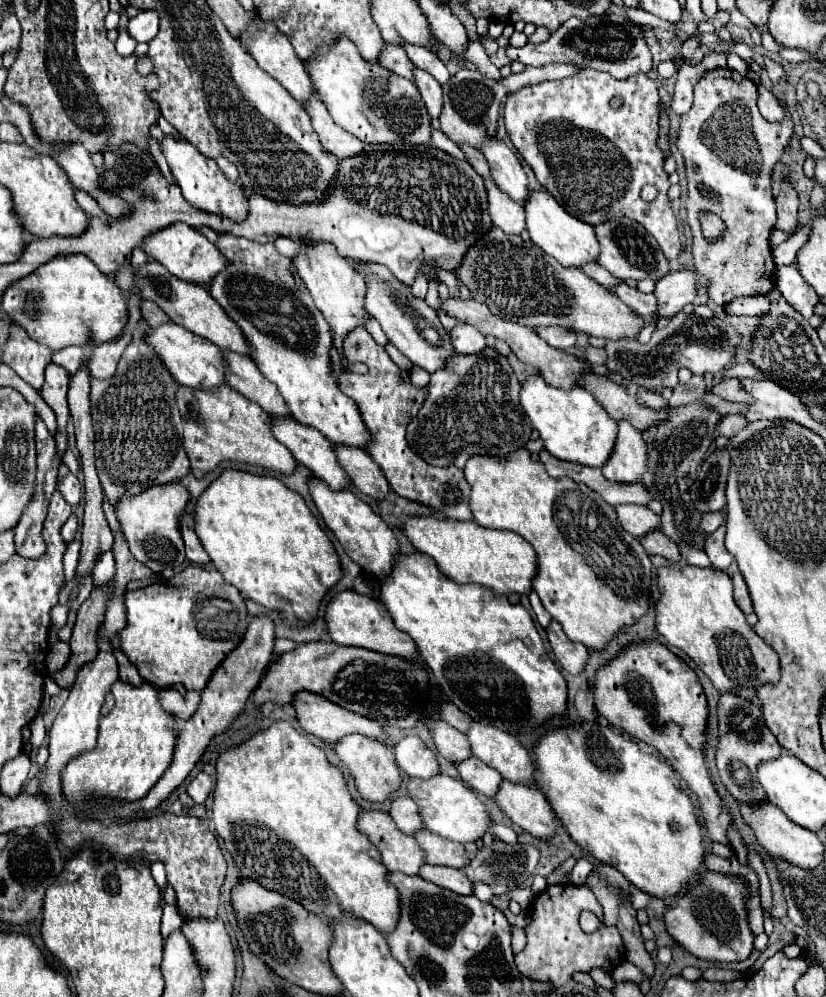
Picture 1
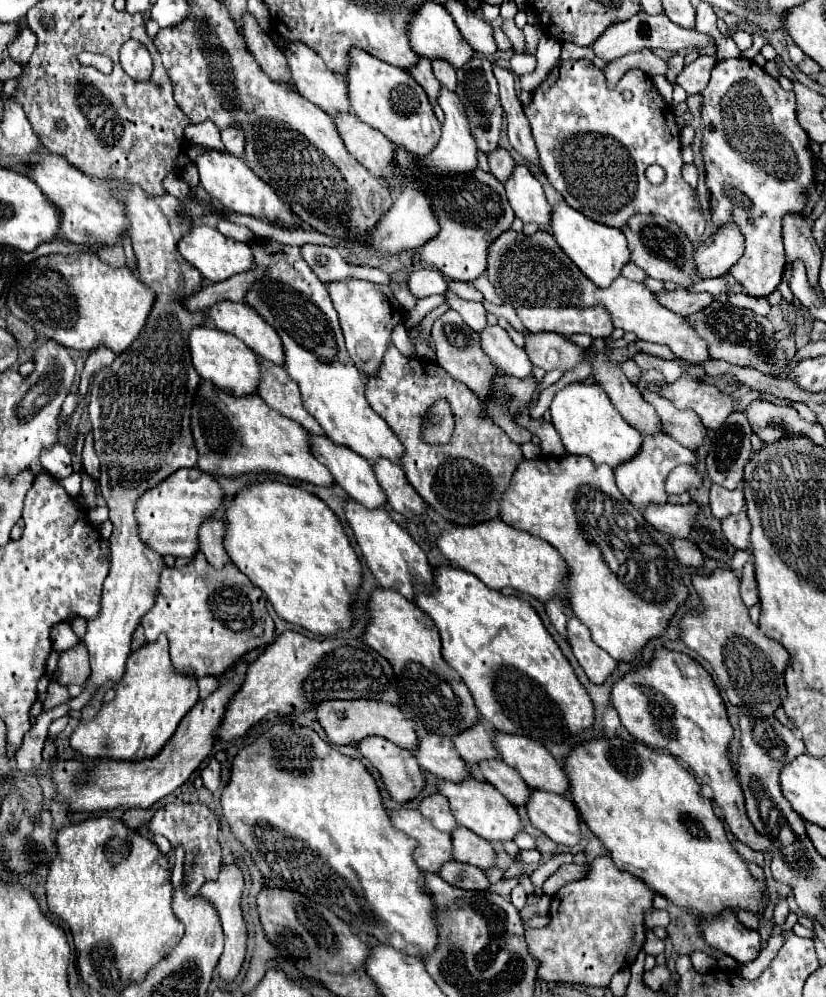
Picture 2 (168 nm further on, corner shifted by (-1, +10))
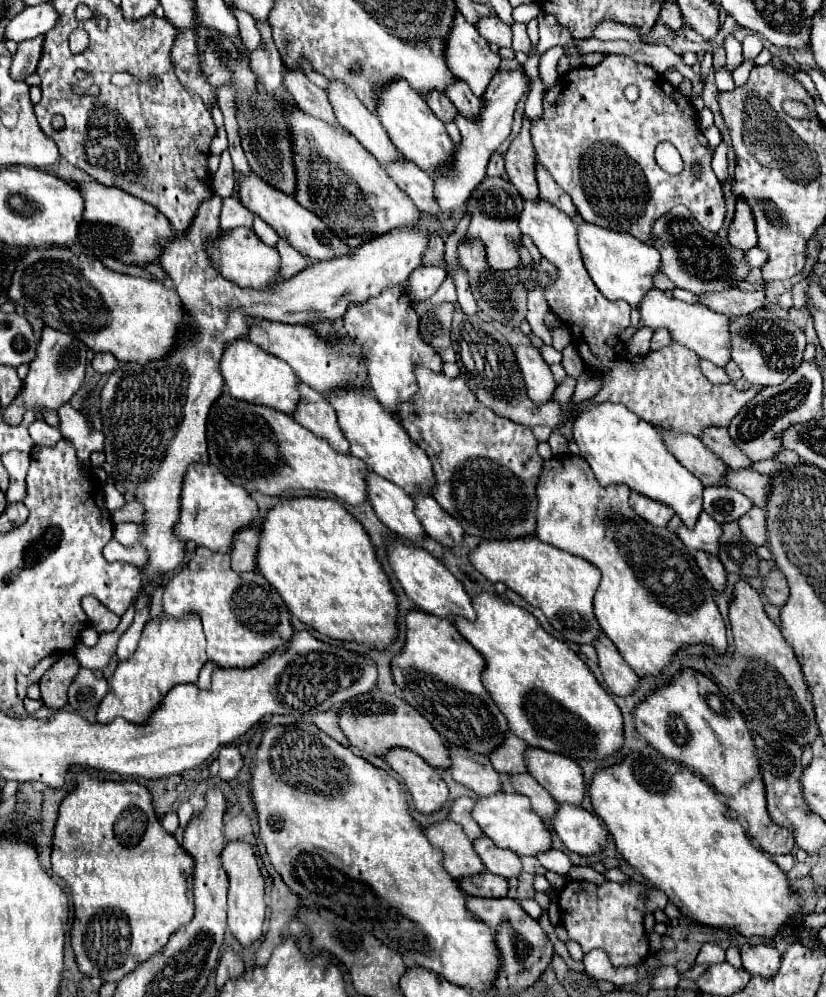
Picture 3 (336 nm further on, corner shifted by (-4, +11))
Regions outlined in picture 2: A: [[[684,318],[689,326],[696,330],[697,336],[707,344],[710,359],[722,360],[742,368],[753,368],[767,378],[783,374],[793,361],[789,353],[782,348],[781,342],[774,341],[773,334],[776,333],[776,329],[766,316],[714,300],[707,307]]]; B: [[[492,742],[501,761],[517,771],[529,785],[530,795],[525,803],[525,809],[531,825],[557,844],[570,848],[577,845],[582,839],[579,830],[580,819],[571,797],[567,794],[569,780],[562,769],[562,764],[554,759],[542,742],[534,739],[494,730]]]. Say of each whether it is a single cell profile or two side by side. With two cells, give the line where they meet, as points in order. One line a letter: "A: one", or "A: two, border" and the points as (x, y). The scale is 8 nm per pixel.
A: one
B: two, border (530, 788), (536, 787), (557, 793), (566, 793)

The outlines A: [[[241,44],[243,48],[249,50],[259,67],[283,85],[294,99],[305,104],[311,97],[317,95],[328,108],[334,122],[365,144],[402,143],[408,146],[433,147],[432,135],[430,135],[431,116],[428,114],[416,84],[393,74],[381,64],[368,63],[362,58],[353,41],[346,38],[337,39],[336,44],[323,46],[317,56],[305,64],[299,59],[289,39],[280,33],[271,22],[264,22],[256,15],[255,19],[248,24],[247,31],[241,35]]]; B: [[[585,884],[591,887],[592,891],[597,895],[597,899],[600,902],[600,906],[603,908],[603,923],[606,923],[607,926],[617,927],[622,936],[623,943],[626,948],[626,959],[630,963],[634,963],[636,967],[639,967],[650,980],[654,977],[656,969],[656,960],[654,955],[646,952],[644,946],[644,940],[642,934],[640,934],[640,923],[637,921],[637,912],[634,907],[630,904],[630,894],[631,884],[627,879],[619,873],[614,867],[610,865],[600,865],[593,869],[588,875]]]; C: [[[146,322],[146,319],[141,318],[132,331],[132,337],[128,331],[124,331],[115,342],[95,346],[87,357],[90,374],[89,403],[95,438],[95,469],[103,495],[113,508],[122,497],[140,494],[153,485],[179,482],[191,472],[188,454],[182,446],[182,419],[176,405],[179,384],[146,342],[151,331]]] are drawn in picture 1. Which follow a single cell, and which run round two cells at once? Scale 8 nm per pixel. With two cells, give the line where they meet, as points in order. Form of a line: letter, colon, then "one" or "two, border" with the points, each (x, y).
A: two, border (306, 64), (311, 83), (317, 94)
B: one
C: two, border (132, 337), (121, 353), (113, 374), (108, 378), (104, 377), (101, 379), (90, 374)

